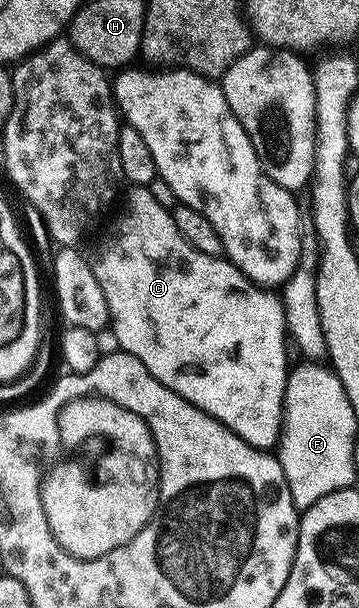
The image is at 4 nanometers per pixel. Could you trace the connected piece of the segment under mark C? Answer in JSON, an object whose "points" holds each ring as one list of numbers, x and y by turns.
{"points":[[133,185,128,189,130,190,129,196,126,197,125,204,121,207,121,216,117,219,117,231,110,233,109,240,98,249,97,256,92,256,91,259,95,277,107,297,109,322,111,332,113,331,114,337,117,338,116,346,122,351,139,357,139,361,143,361,143,365,147,365,147,373,151,373,151,377,155,377,155,381,167,385,167,389,179,393,179,397,183,397,191,405,203,409,211,417,215,417,224,427,234,431,243,441,262,449,276,448,281,437,281,416,285,405,285,381,287,378,287,366,285,367,287,328,282,300,278,296,277,299,273,296,276,294,258,287,228,259,199,253,199,249,192,247,183,237,183,233,179,233,179,229,175,229,172,210,159,205,159,202,155,201,149,192,148,186]]}

